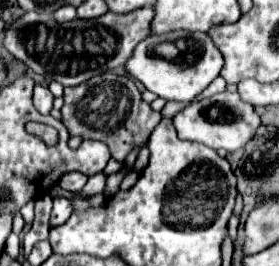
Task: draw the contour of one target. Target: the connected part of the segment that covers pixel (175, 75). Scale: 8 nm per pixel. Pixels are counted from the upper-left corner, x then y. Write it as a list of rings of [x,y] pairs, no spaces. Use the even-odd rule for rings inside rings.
[[[206,32],[196,34],[150,34],[136,46],[132,58],[126,62],[126,70],[140,80],[150,92],[164,100],[178,100],[178,102],[192,102],[222,70],[224,58],[212,44]],[[162,42],[174,42],[180,54],[174,60],[166,60],[156,54],[156,46]]]

